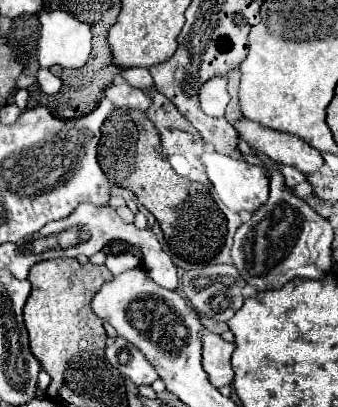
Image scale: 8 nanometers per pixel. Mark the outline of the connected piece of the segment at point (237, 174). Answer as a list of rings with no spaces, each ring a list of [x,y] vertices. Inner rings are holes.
[[[209,151],[203,155],[203,163],[209,175],[209,181],[213,183],[217,195],[231,211],[257,211],[265,201],[269,199],[269,177],[259,165],[249,165],[245,161],[235,161],[231,157],[225,157],[217,151]]]

